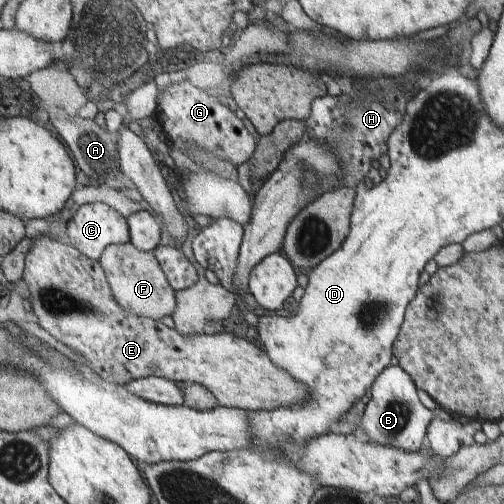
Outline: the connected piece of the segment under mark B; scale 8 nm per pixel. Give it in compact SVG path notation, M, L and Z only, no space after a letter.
M391 365L383 369L378 380L370 388L372 397L366 405L361 425L369 441L380 445L389 445L406 451L416 451L425 436L425 428L429 428L433 420L433 412L429 412L417 398L413 379L399 365Z

